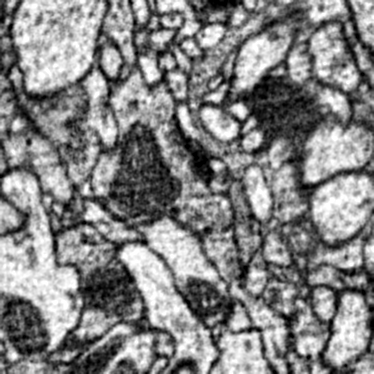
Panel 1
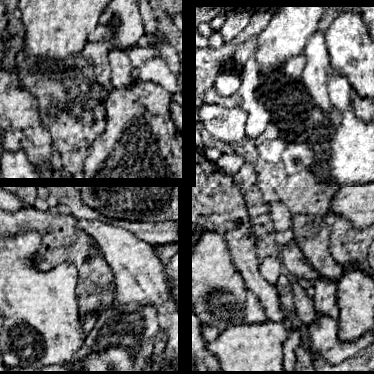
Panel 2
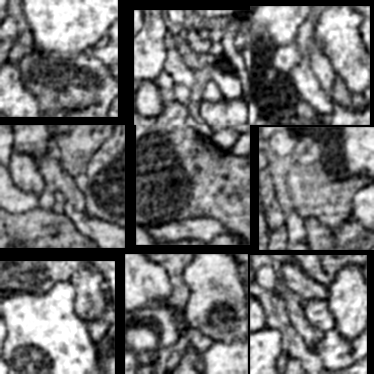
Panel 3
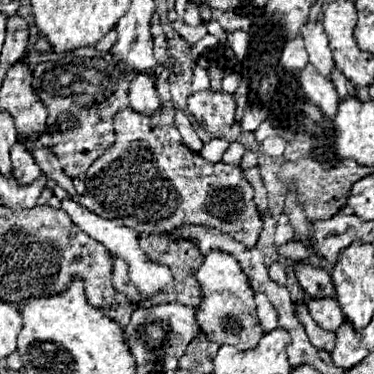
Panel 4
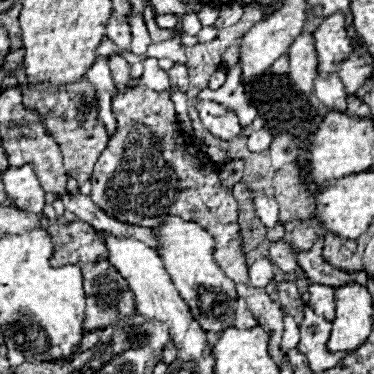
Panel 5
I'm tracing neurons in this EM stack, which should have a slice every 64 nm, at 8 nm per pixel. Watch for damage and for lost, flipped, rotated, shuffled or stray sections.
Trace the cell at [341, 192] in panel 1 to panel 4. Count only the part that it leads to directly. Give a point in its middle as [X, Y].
[371, 196]

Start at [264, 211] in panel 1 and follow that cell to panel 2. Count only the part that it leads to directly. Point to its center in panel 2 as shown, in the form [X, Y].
[281, 218]

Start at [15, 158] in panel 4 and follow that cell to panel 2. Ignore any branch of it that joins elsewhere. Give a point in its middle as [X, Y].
[17, 171]

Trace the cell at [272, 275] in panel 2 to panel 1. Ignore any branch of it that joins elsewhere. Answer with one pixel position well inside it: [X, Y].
[256, 279]

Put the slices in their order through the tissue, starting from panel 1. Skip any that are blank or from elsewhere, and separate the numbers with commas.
1, 5, 2, 3, 4

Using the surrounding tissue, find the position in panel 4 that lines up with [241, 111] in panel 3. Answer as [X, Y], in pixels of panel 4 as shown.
[230, 108]

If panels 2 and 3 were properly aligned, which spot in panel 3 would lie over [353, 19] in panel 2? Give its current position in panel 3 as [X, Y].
[340, 14]

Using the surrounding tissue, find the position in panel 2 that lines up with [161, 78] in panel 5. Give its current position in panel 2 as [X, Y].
[153, 67]

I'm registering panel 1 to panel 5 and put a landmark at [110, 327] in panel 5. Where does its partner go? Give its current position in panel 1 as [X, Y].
[111, 326]

